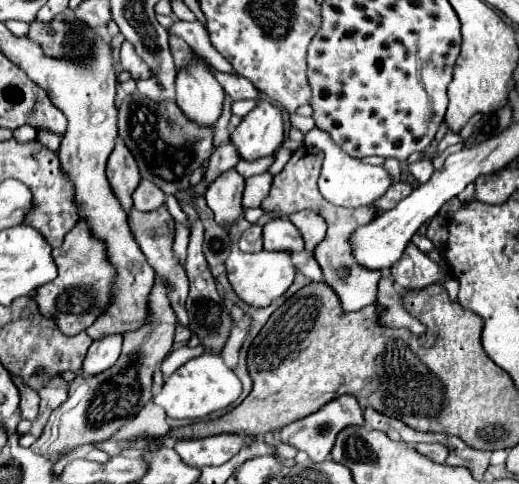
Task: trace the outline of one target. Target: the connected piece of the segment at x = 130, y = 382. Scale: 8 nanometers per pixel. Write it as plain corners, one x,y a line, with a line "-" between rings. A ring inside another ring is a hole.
161,279
155,281
149,299
149,309
153,323
137,331
131,331
123,337
123,353
117,359
115,367
93,377
79,375
69,385
67,401
61,403
51,413
41,437
31,445
31,451
51,461
61,461
81,445
93,445
97,441
105,441
111,435
115,435
129,419
133,419
153,399
151,377
157,363
161,363
173,347
173,333
177,323
177,317
167,299
167,285

